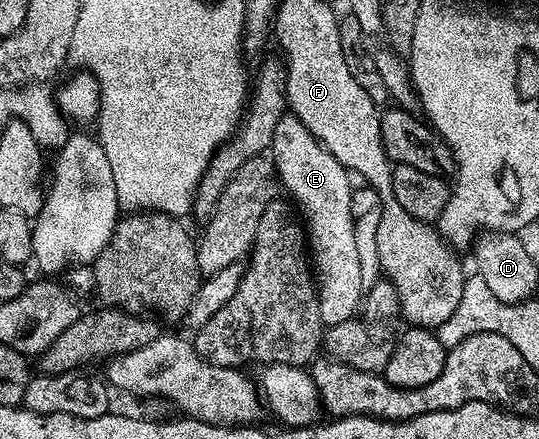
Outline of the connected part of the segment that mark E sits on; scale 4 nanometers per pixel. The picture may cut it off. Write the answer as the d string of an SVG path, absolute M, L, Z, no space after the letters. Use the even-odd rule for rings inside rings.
M287 114L276 126L272 159L278 170L281 187L291 192L289 195L293 203L300 209L308 225L323 325L355 319L357 312L354 311L357 308L359 311L364 293L361 290L360 259L356 252L355 219L350 213L351 177L342 164L332 158L330 151L311 134L305 122L296 119L293 114Z

